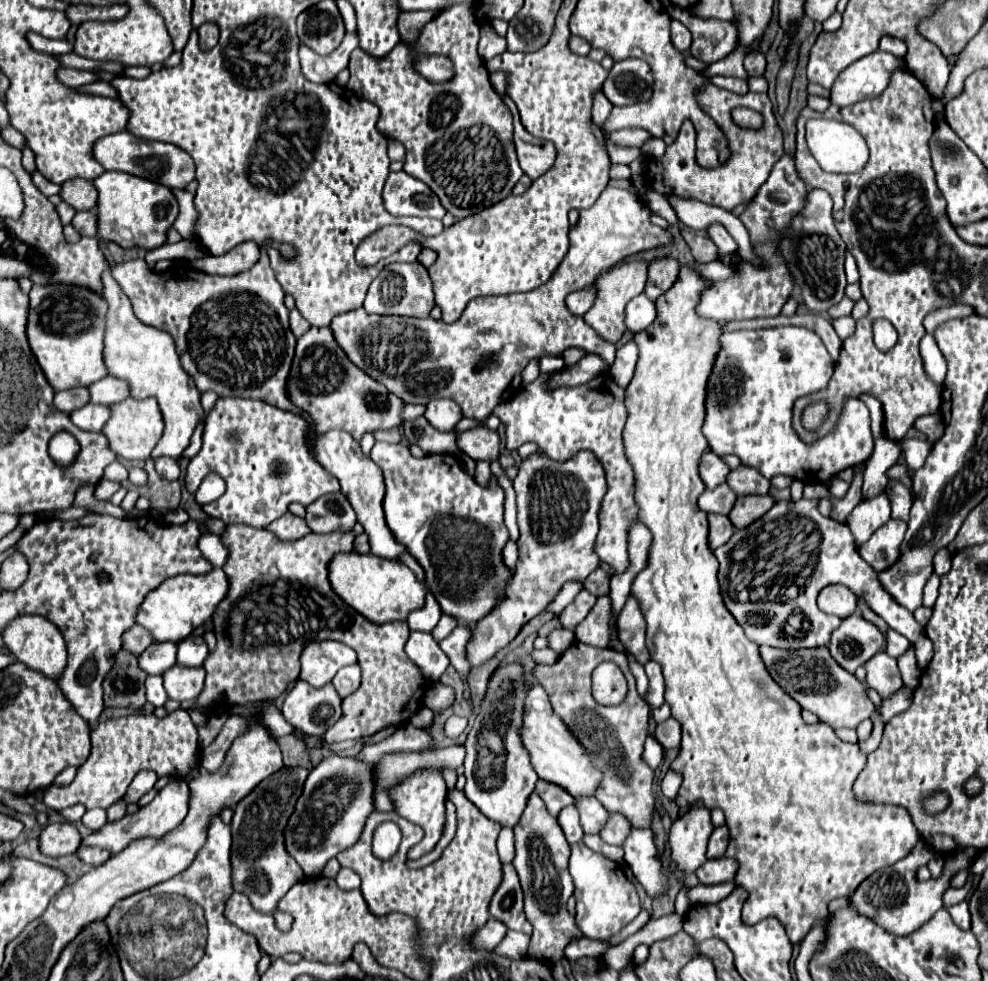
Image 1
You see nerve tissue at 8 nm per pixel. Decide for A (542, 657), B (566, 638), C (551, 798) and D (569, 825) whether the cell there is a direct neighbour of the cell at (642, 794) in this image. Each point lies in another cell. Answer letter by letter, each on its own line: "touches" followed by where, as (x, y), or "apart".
A: touches (549, 664)
B: touches (567, 648)
C: apart
D: apart

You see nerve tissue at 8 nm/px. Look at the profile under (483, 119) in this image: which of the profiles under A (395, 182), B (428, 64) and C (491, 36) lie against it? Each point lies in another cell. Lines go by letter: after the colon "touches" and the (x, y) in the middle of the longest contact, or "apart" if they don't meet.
A: touches (427, 186)
B: touches (426, 78)
C: touches (477, 45)

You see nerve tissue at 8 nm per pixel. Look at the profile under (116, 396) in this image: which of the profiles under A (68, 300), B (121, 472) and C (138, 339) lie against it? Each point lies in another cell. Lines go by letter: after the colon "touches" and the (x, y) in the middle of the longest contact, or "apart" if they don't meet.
A: touches (98, 380)
B: apart
C: touches (123, 380)

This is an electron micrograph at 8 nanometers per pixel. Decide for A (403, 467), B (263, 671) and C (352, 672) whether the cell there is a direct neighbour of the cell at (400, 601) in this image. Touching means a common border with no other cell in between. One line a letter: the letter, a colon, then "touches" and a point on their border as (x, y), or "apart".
A: touches (426, 585)
B: touches (349, 604)
C: apart

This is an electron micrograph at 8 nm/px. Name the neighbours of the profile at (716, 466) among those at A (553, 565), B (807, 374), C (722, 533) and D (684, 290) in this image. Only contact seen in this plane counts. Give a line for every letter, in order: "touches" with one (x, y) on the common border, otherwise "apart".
A: apart
B: touches (714, 452)
C: apart
D: touches (699, 471)

